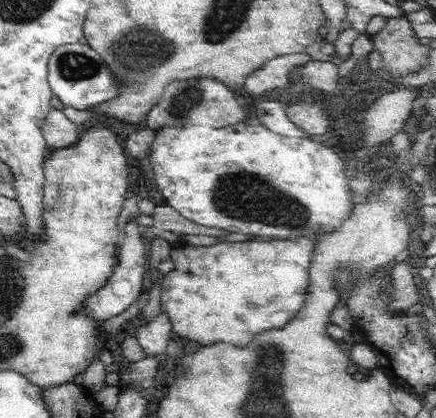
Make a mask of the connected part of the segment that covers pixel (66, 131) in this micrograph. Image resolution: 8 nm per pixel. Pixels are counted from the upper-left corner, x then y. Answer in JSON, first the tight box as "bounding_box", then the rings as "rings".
{"bounding_box":[41,108,79,150],"rings":[[[52,108],[44,121],[41,133],[47,145],[60,150],[79,141],[77,130],[78,126],[69,121],[62,110]]]}

